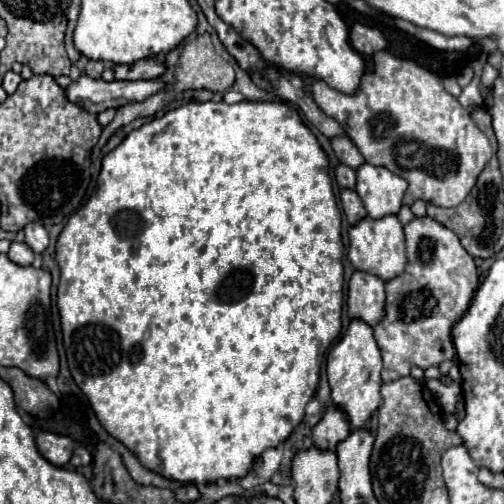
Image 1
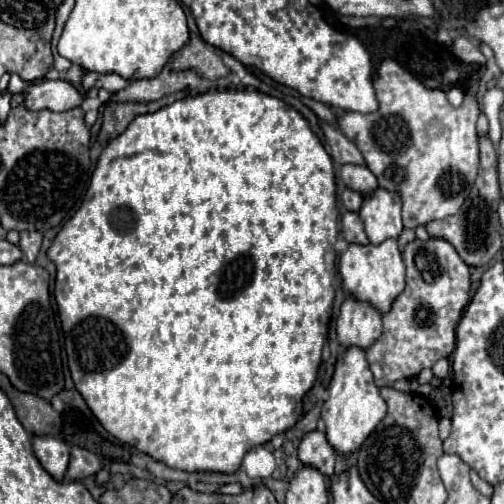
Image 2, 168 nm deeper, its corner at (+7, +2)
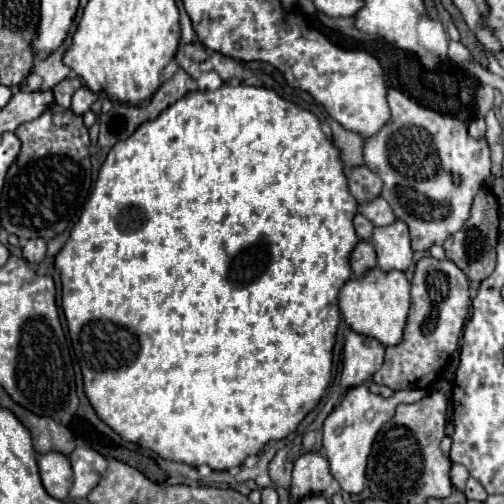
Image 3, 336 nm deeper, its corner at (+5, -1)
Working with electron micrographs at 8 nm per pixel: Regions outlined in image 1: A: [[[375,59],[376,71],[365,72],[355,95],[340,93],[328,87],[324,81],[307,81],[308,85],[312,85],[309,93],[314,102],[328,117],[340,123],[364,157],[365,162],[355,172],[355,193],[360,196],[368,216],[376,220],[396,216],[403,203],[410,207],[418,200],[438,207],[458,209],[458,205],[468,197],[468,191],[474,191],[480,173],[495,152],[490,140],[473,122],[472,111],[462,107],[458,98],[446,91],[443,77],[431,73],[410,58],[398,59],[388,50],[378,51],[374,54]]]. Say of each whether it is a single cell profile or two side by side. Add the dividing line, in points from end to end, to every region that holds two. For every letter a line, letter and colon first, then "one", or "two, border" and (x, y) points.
A: two, border (365, 162), (386, 167), (399, 175), (407, 183), (408, 188), (403, 194), (403, 202)

